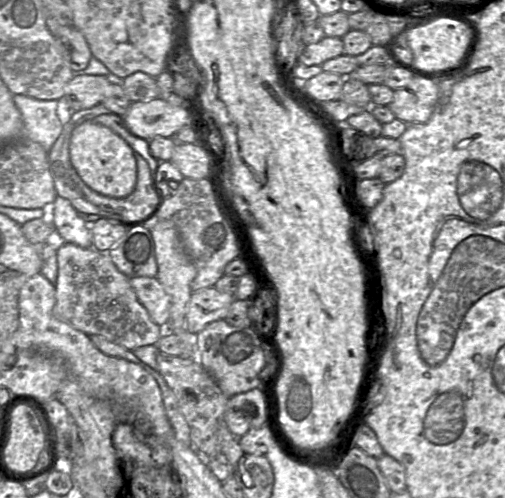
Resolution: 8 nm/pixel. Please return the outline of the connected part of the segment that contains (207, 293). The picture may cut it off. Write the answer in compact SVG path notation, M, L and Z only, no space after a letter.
M215 287L194 291L186 306L186 329L198 334L209 323L224 320L235 300L235 294L218 291Z

